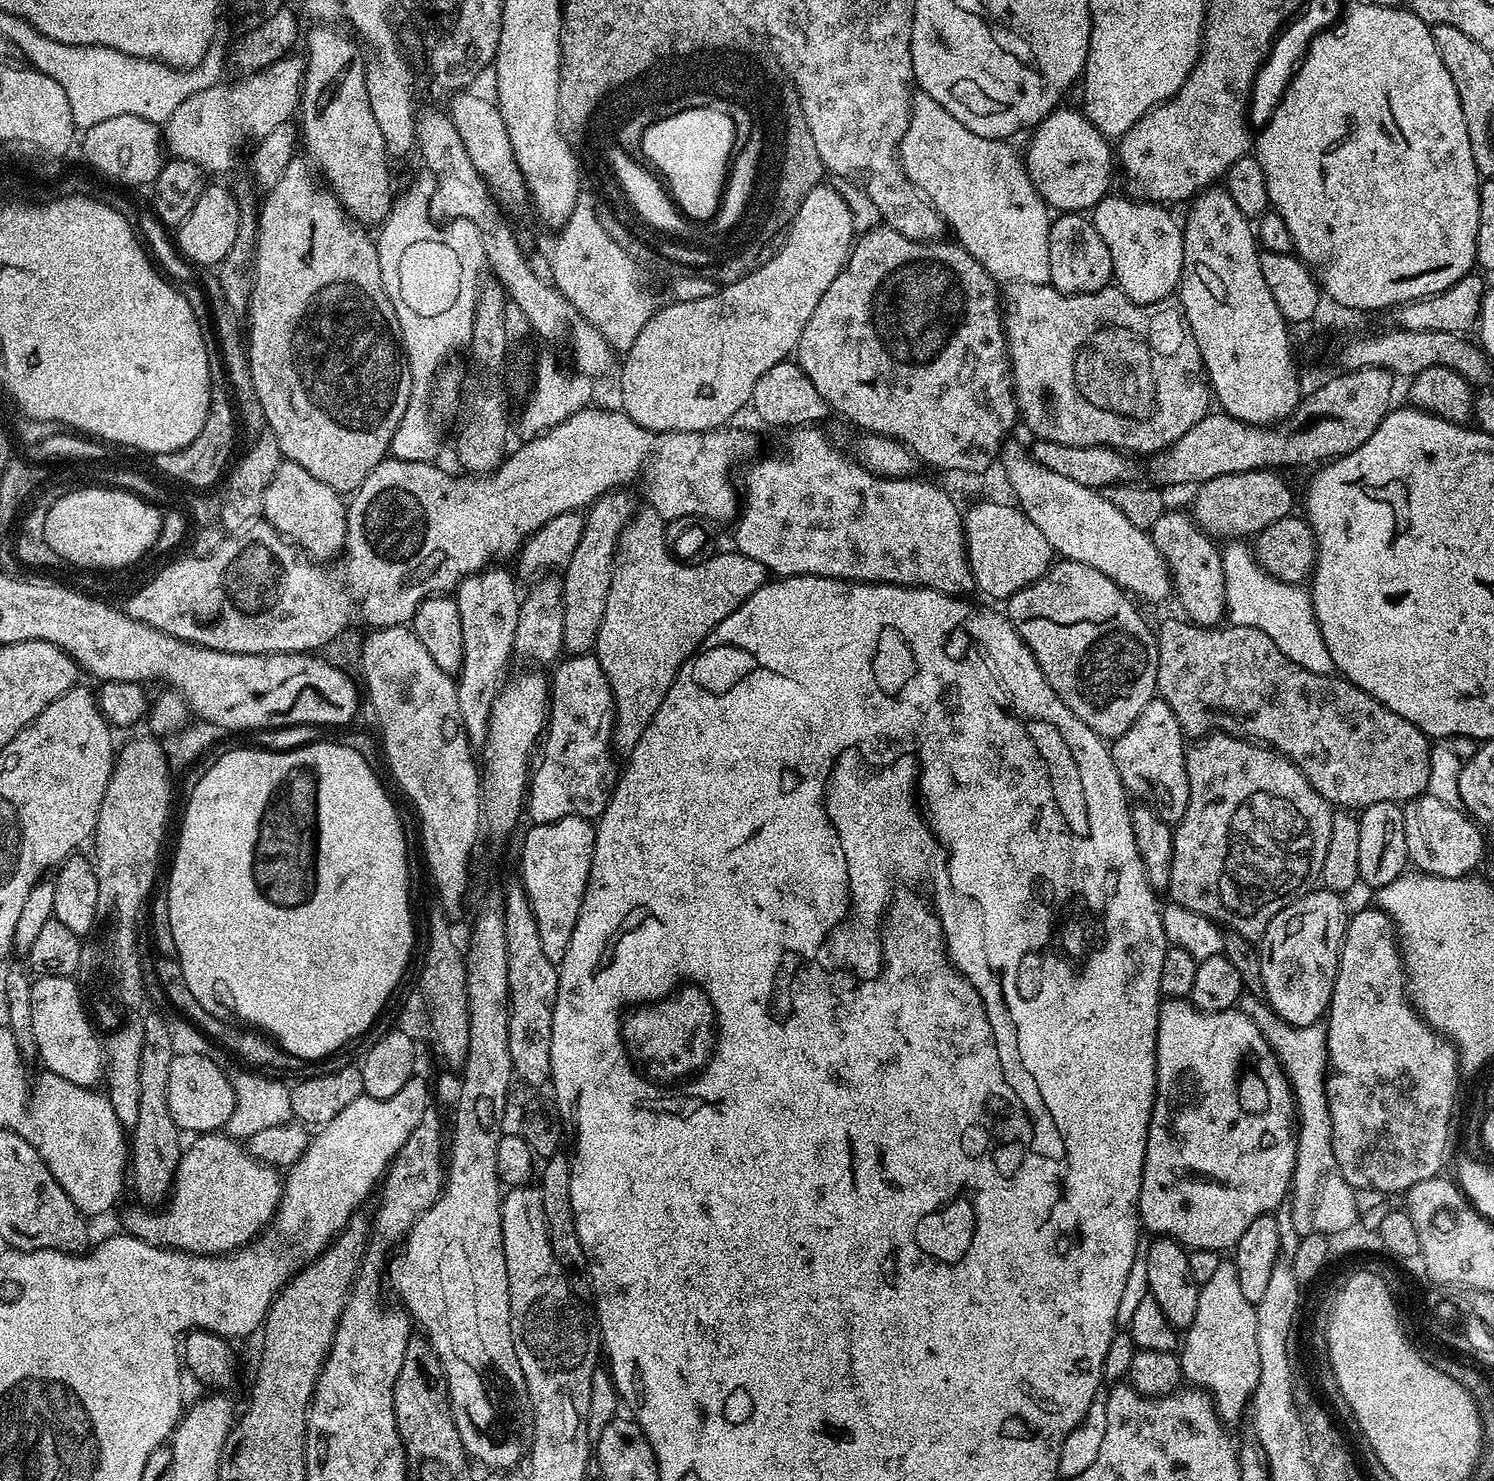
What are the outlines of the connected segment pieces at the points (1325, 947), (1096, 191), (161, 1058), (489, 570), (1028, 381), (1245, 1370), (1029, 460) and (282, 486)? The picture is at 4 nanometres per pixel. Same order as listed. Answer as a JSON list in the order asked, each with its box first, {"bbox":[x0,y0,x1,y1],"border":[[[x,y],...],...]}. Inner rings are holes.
[{"bbox":[1258,886,1350,1029],"border":[[[1323,886],[1299,896],[1290,906],[1286,906],[1266,926],[1264,936],[1258,941],[1261,960],[1261,982],[1267,1007],[1276,1015],[1292,1024],[1294,1028],[1311,1029],[1313,1024],[1325,1019],[1328,1003],[1334,994],[1334,978],[1338,974],[1338,962],[1344,935],[1348,929],[1350,908],[1344,905],[1345,897]]]},{"bbox":[1026,106,1114,213],"border":[[[1061,106],[1050,113],[1041,124],[1031,129],[1032,141],[1026,152],[1026,167],[1030,182],[1038,190],[1049,209],[1057,213],[1087,213],[1096,207],[1104,196],[1109,195],[1114,168],[1114,148],[1109,137],[1103,136],[1084,117],[1083,111]]]},{"bbox":[130,1018,182,1206],"border":[[[152,1018],[145,1019],[145,1038],[141,1054],[141,1101],[138,1102],[138,1124],[130,1132],[130,1184],[136,1187],[136,1196],[141,1205],[160,1206],[172,1190],[172,1179],[182,1151],[180,1127],[170,1118],[168,1086],[170,1084],[170,1062],[176,1055],[171,1045],[171,1034],[167,1027]]]},{"bbox":[454,566,521,746],"border":[[[489,566],[468,576],[454,590],[458,618],[462,618],[462,658],[464,665],[455,677],[458,714],[468,743],[482,746],[488,741],[490,710],[504,687],[504,667],[514,656],[514,630],[518,626],[521,597],[504,566]]]},{"bbox":[1002,283,1210,458],"border":[[[1009,283],[1005,288],[1008,289],[1003,289],[1002,292],[1002,300],[1006,305],[1003,318],[1008,341],[1008,358],[1012,362],[1012,387],[1016,393],[1016,407],[1019,415],[1022,417],[1023,423],[1024,420],[1028,423],[1033,437],[1053,440],[1066,446],[1114,448],[1118,452],[1131,454],[1133,457],[1151,458],[1157,452],[1164,452],[1167,448],[1171,448],[1174,442],[1178,442],[1178,438],[1182,438],[1182,434],[1186,434],[1186,430],[1190,430],[1190,426],[1194,426],[1203,416],[1208,415],[1210,411],[1210,405],[1208,405],[1208,400],[1210,404],[1210,388],[1202,375],[1198,342],[1194,342],[1194,334],[1186,322],[1186,314],[1179,299],[1169,298],[1153,304],[1136,304],[1116,286],[1109,286],[1097,292],[1070,294],[1069,296],[1065,292],[1059,292],[1049,283]],[[1048,396],[1052,396],[1052,420],[1048,417]]]},{"bbox":[1178,1259,1260,1426],"border":[[[1221,1259],[1218,1271],[1200,1285],[1198,1314],[1183,1333],[1178,1357],[1183,1379],[1212,1397],[1216,1415],[1225,1425],[1232,1426],[1243,1412],[1245,1415],[1249,1411],[1260,1369],[1256,1305],[1246,1302],[1242,1295],[1238,1270],[1231,1259]]]},{"bbox":[1000,440,1172,602],"border":[[[1014,440],[1007,441],[1001,447],[1000,467],[1014,492],[1017,505],[1034,526],[1042,531],[1046,540],[1050,542],[1053,551],[1063,559],[1082,562],[1084,565],[1094,566],[1099,572],[1106,574],[1117,585],[1131,595],[1142,597],[1150,602],[1160,602],[1171,597],[1172,575],[1161,556],[1161,552],[1152,543],[1151,537],[1125,517],[1113,505],[1105,500],[1103,493],[1097,489],[1081,486],[1054,470],[1046,470],[1044,466],[1031,457],[1027,447]]]},{"bbox":[262,462,348,562],"border":[[[298,462],[280,463],[274,478],[270,478],[270,486],[266,486],[262,516],[275,532],[317,562],[335,561],[343,553],[348,521],[345,497],[326,486],[326,482],[318,482],[318,478],[302,470]]]}]

